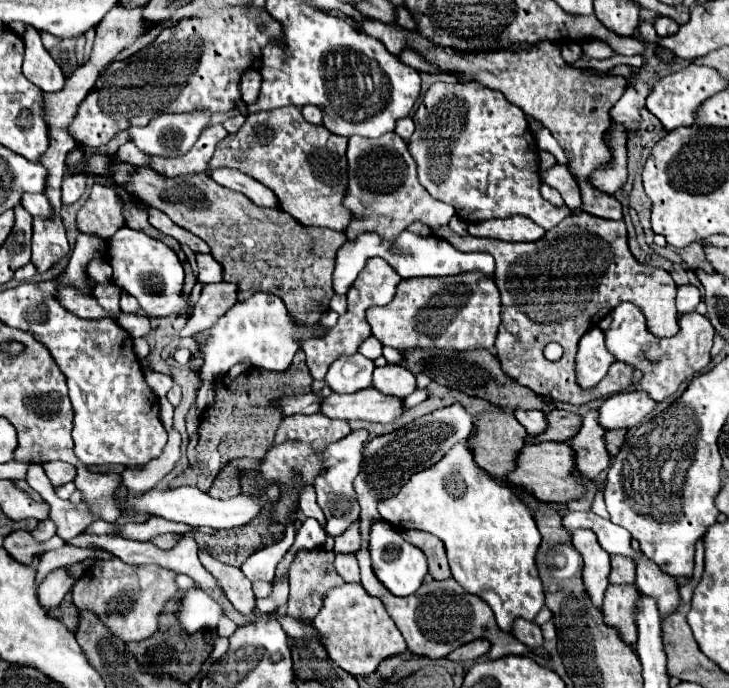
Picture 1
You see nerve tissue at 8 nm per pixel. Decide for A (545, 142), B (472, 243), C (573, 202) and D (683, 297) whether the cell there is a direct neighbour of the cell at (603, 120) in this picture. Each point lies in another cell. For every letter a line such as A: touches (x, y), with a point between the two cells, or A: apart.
A: touches (557, 142)
B: touches (599, 216)
C: touches (577, 183)
D: apart

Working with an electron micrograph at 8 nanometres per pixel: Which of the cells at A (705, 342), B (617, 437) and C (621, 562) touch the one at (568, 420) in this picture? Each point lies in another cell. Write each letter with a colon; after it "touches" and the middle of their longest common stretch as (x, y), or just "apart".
A: apart
B: apart
C: apart

